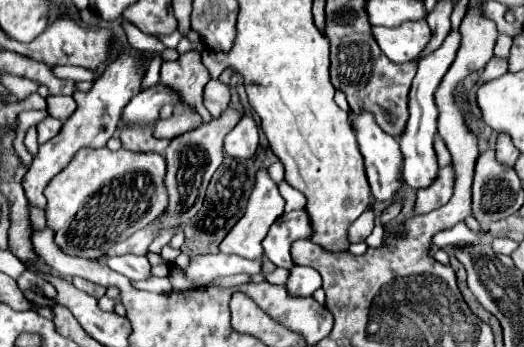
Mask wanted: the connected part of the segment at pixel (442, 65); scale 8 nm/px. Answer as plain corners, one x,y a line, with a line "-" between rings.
450,31
446,41
440,45
440,49
436,49
434,53
430,53
428,57
424,57
418,63
418,73
412,81
412,89
410,89
410,119
406,123
406,129
400,137
400,149
404,155
404,167
402,167
402,175
404,181
414,187
414,189
424,189
428,187
438,173
438,163
436,163
436,153
432,147
432,139
436,135
436,119
438,119
438,109
434,103
434,91
438,89
442,77
446,75
446,71
450,69
454,55
458,51
460,45
460,33
458,31

